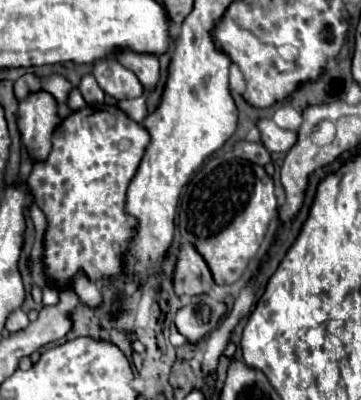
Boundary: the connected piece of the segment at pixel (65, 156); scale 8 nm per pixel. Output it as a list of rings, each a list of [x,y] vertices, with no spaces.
[[[88,105],[56,129],[52,139],[52,151],[46,161],[34,163],[32,173],[26,181],[36,205],[46,215],[48,227],[44,231],[44,273],[52,287],[72,289],[72,281],[78,271],[84,271],[90,281],[108,279],[116,287],[132,283],[132,277],[124,273],[126,269],[126,249],[136,235],[138,221],[126,213],[126,189],[134,177],[144,149],[150,143],[146,129],[132,121],[116,105]]]

